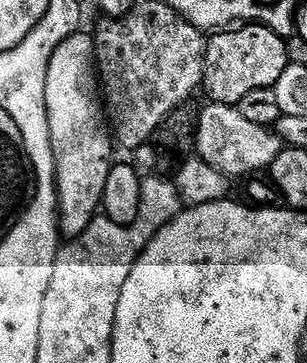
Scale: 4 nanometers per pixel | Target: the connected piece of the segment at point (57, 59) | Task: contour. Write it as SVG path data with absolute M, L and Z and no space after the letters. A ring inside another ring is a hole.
M79 31L73 34L76 41L68 37L59 42L46 73L46 115L52 127L60 167L60 194L56 196L58 228L68 239L80 238L101 212L102 203L94 203L90 195L86 195L86 169L96 171L96 157L100 159L100 153L114 151L113 134L106 124L106 113L102 108L102 93L99 88L96 90L98 65L96 61L88 65L89 41L84 41L87 34ZM68 61L76 61L76 65L68 69Z

